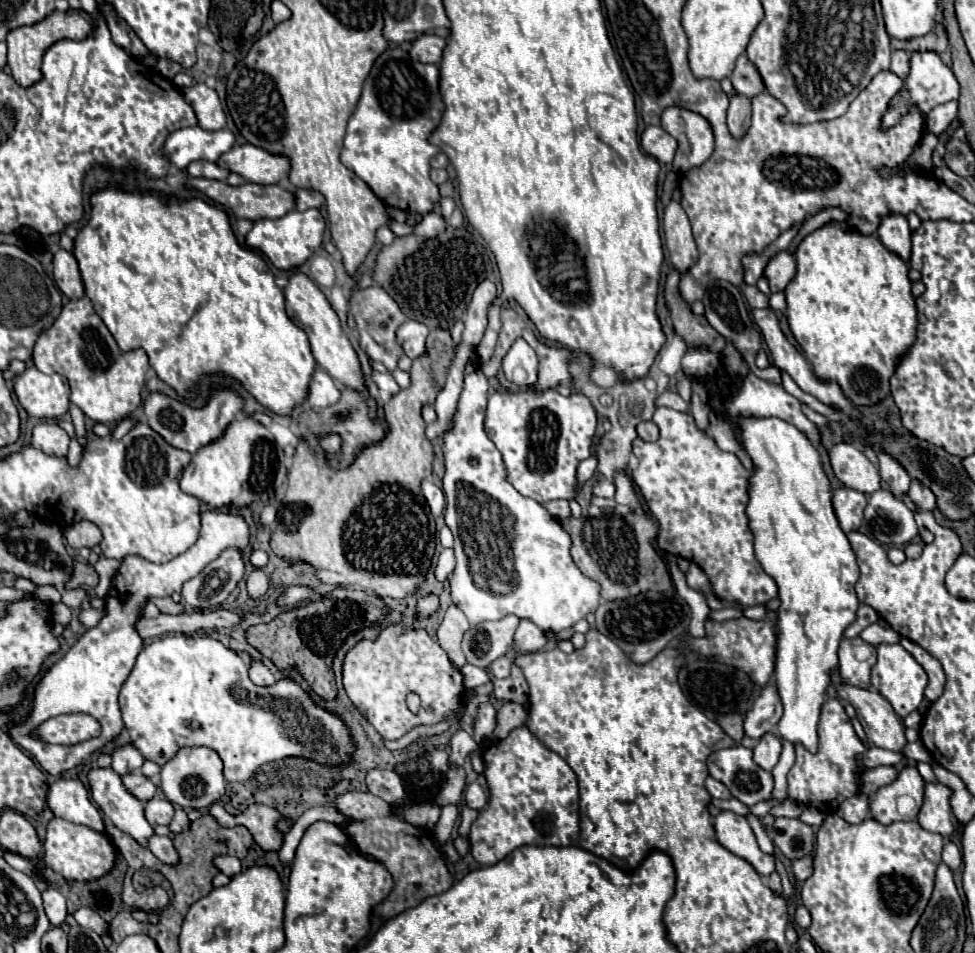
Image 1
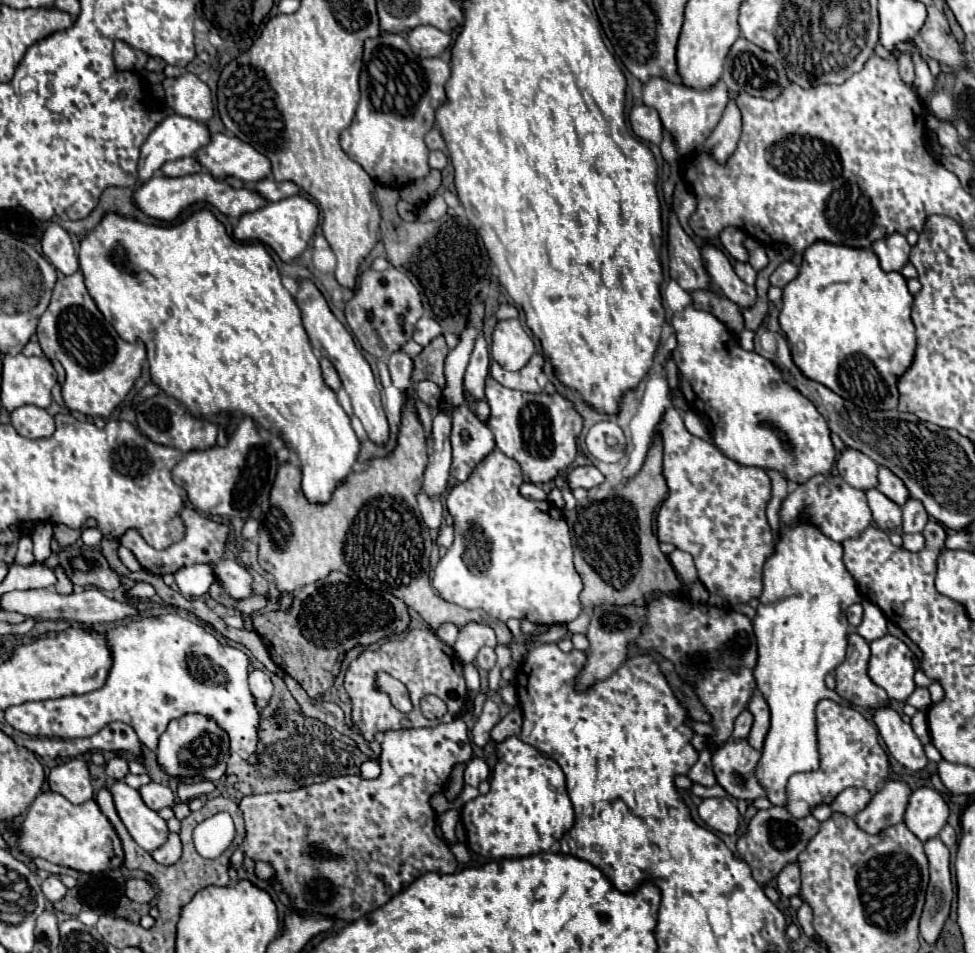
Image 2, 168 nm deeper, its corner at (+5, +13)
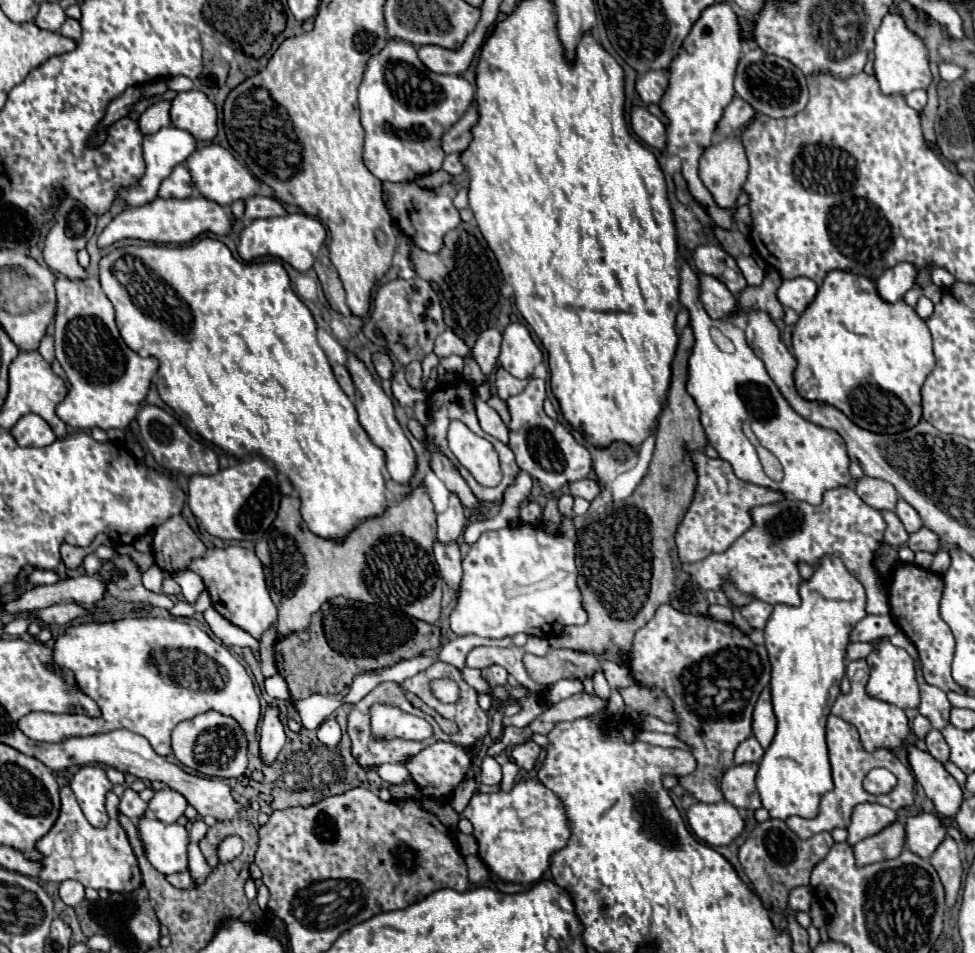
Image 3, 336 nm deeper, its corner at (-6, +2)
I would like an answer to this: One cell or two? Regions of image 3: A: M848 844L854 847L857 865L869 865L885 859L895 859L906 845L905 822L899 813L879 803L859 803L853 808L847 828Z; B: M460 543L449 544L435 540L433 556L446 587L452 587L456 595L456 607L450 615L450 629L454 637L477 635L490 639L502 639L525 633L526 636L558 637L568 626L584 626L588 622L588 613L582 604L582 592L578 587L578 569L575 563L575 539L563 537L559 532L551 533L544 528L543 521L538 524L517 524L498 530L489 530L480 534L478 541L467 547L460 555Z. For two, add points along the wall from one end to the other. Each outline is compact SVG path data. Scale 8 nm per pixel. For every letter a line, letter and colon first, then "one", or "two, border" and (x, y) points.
A: two, border (898, 815), (890, 824), (870, 836), (864, 837), (853, 846)
B: two, border (464, 555), (460, 563), (462, 569), (461, 578), (455, 592)

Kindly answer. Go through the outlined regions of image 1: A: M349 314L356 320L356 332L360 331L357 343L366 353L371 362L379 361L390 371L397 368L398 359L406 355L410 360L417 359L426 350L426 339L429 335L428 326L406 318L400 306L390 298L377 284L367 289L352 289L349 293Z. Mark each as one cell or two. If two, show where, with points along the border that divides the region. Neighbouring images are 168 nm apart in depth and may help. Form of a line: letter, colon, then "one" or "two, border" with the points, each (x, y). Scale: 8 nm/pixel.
A: two, border (407, 319), (394, 334), (394, 340), (403, 354)

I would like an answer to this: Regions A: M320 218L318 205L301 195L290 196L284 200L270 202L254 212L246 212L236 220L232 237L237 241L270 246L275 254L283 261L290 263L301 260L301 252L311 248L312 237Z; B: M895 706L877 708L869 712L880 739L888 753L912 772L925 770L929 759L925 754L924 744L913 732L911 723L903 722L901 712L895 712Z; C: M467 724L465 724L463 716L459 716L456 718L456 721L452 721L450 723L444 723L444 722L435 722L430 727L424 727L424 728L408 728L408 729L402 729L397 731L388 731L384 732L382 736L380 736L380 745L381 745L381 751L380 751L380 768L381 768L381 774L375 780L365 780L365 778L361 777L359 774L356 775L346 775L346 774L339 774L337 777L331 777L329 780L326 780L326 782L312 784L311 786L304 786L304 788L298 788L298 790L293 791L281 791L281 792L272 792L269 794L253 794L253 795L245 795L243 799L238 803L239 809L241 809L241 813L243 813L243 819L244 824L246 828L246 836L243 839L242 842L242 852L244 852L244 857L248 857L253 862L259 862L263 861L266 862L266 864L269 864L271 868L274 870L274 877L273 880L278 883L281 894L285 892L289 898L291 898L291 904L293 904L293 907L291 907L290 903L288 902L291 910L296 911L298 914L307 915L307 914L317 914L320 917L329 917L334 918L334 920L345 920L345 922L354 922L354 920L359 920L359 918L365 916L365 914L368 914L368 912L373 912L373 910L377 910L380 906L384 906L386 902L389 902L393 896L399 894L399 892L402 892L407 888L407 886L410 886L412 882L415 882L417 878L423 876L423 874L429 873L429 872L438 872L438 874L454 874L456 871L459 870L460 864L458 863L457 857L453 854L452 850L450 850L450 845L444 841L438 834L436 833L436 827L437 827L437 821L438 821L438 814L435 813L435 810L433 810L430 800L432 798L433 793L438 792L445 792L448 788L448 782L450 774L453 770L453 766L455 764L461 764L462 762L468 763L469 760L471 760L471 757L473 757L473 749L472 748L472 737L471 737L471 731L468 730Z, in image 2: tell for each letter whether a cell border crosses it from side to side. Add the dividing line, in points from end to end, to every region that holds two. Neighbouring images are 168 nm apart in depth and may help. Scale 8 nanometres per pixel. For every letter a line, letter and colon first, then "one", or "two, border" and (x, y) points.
A: one
B: one
C: one

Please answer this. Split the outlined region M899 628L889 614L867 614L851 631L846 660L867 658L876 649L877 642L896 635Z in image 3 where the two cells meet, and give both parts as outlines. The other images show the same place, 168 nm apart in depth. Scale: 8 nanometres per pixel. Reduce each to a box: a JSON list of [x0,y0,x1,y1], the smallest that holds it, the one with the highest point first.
[[849,614,899,642],[846,642,877,661]]

